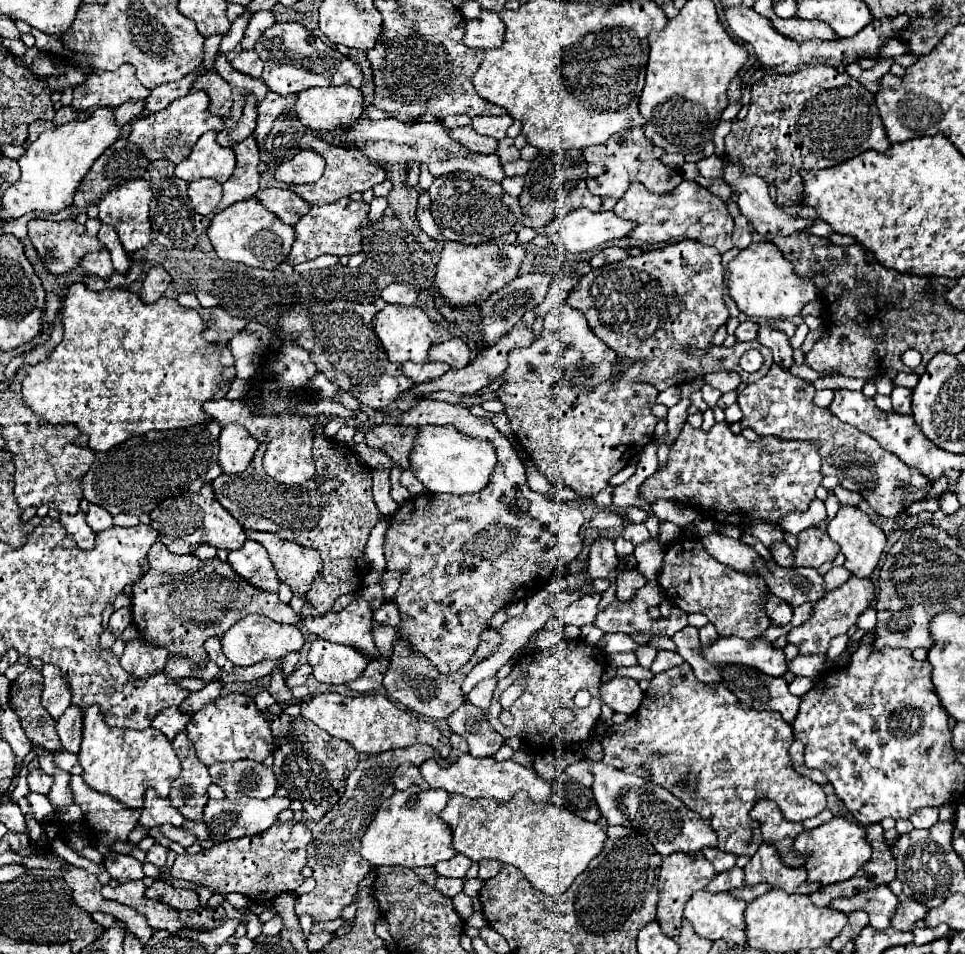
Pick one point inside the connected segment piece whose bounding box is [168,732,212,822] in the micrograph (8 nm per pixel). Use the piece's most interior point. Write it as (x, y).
(188, 794)

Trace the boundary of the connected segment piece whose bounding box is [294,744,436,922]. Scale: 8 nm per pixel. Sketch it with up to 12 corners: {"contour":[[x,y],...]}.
{"contour":[[426,744],[368,756],[312,828],[316,888],[296,916],[340,918],[370,872],[360,840],[394,794],[394,770]]}

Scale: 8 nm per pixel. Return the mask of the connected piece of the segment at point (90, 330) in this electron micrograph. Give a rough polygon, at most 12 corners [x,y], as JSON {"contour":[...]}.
{"contour":[[82,282],[22,398],[94,452],[212,420],[196,310]]}

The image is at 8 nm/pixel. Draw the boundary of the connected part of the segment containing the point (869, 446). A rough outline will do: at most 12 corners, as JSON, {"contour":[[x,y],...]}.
{"contour":[[774,364],[740,392],[742,428],[816,442],[822,476],[894,518],[932,484],[812,402]]}

